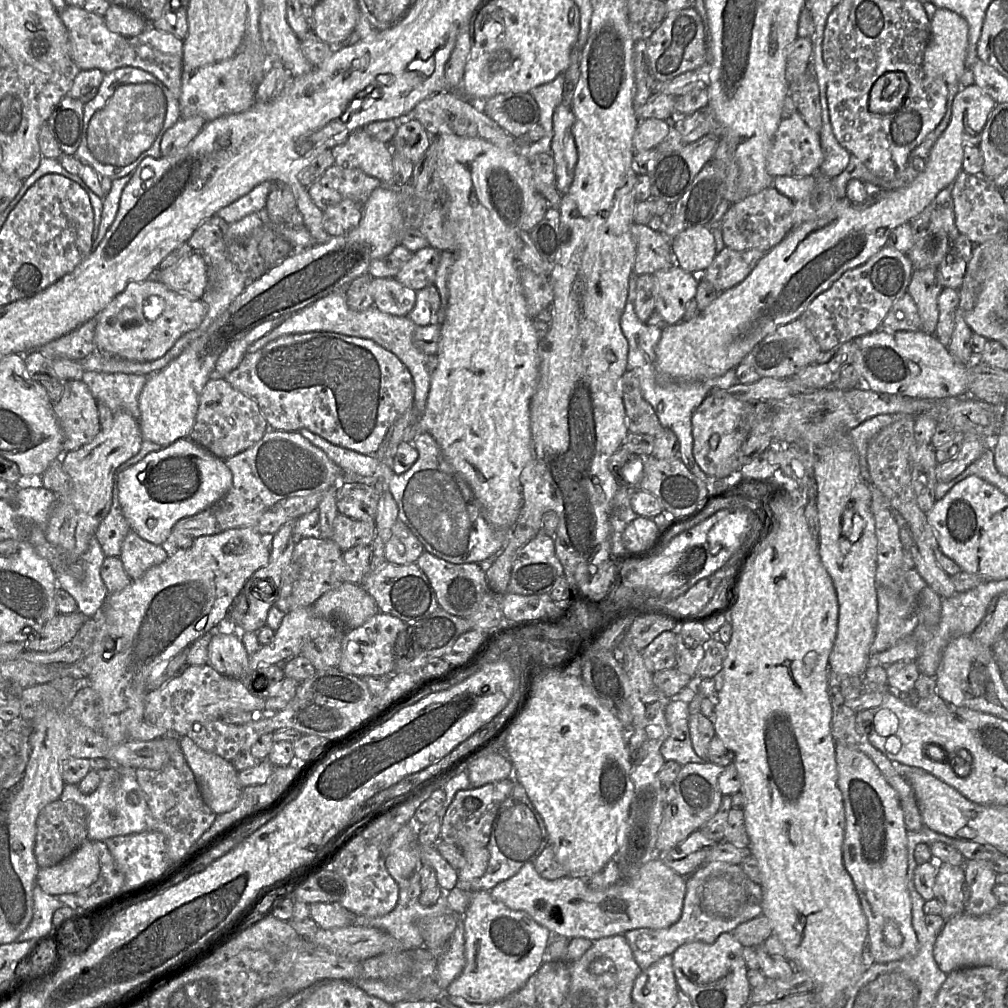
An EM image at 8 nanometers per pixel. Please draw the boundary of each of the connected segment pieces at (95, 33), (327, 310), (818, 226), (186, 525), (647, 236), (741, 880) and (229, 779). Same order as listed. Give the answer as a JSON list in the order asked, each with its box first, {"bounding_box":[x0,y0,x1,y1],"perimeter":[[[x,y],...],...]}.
[{"bounding_box":[58,5,183,99],"perimeter":[[[67,5],[58,11],[67,29],[70,56],[80,70],[99,69],[104,73],[122,67],[135,67],[147,71],[160,80],[177,99],[181,95],[183,68],[183,40],[149,25],[141,34],[125,37],[111,32],[104,16],[87,12],[83,7]]]},{"bounding_box":[248,289,437,415],"perimeter":[[[347,289],[336,290],[315,303],[296,311],[290,318],[273,329],[270,333],[255,341],[248,347],[248,352],[256,352],[269,342],[289,334],[299,334],[313,331],[328,331],[348,336],[373,340],[381,347],[395,354],[409,370],[415,386],[414,407],[419,415],[424,412],[430,390],[432,372],[437,366],[437,357],[427,355],[413,344],[413,332],[416,324],[409,316],[395,316],[372,306],[363,311],[352,310],[347,305]]]},{"bounding_box":[655,84,996,382],"perimeter":[[[976,84],[961,87],[953,100],[952,116],[948,126],[933,145],[924,170],[919,172],[911,184],[895,190],[885,190],[864,204],[839,200],[825,215],[792,229],[779,244],[758,261],[741,283],[720,292],[717,298],[695,318],[674,325],[663,325],[655,349],[656,371],[676,381],[691,382],[719,377],[737,367],[767,335],[775,332],[778,327],[798,319],[809,304],[819,294],[828,290],[846,271],[866,263],[885,247],[894,228],[910,222],[942,189],[954,183],[962,170],[964,148],[979,145],[983,129],[996,104],[995,100]]]},{"bounding_box":[167,429,345,549],"perimeter":[[[270,429],[252,447],[227,458],[225,463],[233,476],[230,490],[206,509],[179,520],[167,539],[170,545],[178,549],[197,537],[243,527],[271,538],[285,523],[315,510],[325,493],[341,483],[345,473],[298,431]]]},{"bounding_box":[631,223,675,277],"perimeter":[[[633,223],[631,234],[636,245],[633,273],[637,277],[643,274],[653,275],[656,271],[675,265],[671,242],[661,231]]]},{"bounding_box":[624,862,762,971],"perimeter":[[[710,862],[687,877],[682,913],[676,923],[661,929],[632,929],[624,936],[632,949],[635,961],[644,971],[662,957],[672,955],[686,943],[712,943],[720,934],[731,932],[738,925],[757,917],[762,913],[762,899],[761,886],[745,875],[740,864]]]},{"bounding_box":[178,736,243,815],"perimeter":[[[188,736],[178,738],[204,802],[217,815],[234,809],[243,788],[239,784],[238,771],[233,762],[201,749]]]}]

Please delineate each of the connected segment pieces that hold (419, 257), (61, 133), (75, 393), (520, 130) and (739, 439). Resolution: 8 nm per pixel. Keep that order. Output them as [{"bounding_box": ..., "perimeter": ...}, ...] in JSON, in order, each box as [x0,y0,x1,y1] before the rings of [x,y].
[{"bounding_box":[394,247,440,291],"perimeter":[[[433,247],[422,248],[413,253],[394,278],[415,291],[433,285],[440,259],[439,250]]]},{"bounding_box":[47,95,84,155],"perimeter":[[[65,95],[47,121],[62,154],[75,155],[82,138],[83,122],[84,103]]]},{"bounding_box":[54,380,101,453],"perimeter":[[[83,380],[64,383],[54,412],[63,434],[64,453],[90,443],[101,431],[96,399]]]},{"bounding_box":[479,92,539,139],"perimeter":[[[530,92],[497,94],[479,108],[515,139],[522,139],[539,121],[539,108]]]},{"bounding_box":[691,391,755,478],"perimeter":[[[712,391],[691,417],[692,454],[699,468],[710,478],[727,478],[742,468],[738,451],[748,437],[748,416],[755,404],[740,401],[725,391]]]}]

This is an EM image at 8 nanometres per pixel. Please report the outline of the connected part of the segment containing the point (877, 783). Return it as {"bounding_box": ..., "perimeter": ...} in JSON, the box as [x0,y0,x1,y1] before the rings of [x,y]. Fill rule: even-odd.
{"bounding_box":[835,742,918,963],"perimeter":[[[837,742],[835,750],[838,787],[843,796],[846,818],[843,861],[867,919],[867,948],[871,960],[873,963],[888,963],[913,957],[918,951],[918,940],[912,925],[911,898],[907,887],[907,829],[899,796],[867,755]],[[888,921],[894,922],[902,935],[903,940],[898,947],[891,947],[884,940],[883,929]]]}

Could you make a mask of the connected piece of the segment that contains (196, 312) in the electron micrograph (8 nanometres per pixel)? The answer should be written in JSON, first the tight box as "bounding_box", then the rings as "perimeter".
{"bounding_box":[94,277,207,361],"perimeter":[[[155,277],[130,283],[94,318],[97,322],[95,347],[100,352],[130,361],[154,361],[164,356],[185,333],[197,329],[207,310],[207,305],[201,299],[193,299],[173,291]]]}

